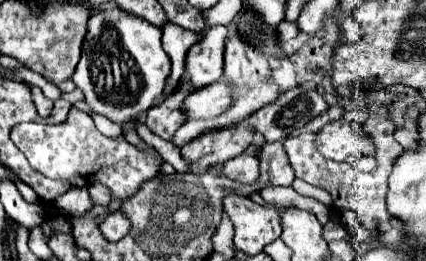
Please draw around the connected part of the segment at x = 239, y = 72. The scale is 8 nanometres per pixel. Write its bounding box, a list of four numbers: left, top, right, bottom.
[172,27,282,147]

